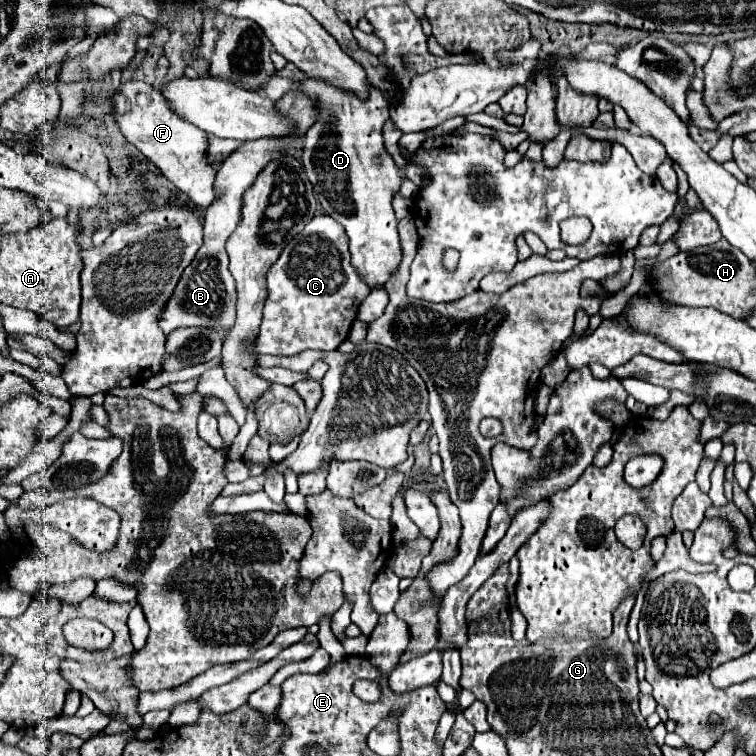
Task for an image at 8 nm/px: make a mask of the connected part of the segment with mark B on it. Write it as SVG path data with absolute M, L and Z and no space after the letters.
M293 135L293 139L285 139L285 143L277 143L271 139L261 139L257 143L245 143L239 151L235 151L217 171L217 181L215 187L219 191L219 199L213 201L213 205L209 209L205 209L205 225L203 225L203 245L197 251L193 263L183 271L181 281L177 283L167 307L165 307L165 315L161 317L161 327L165 329L165 333L169 335L169 331L177 329L177 327L225 327L229 329L233 325L233 315L235 315L235 283L233 277L229 273L229 257L225 255L225 243L229 239L229 235L235 231L237 221L239 221L239 211L241 211L241 195L245 193L245 187L249 187L249 183L253 183L253 179L259 175L261 167L265 167L265 163L269 163L269 159L273 159L275 153L279 153L285 145L289 145L291 141L295 141L297 135Z

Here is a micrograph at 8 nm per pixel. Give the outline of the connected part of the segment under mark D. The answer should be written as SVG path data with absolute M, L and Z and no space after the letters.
M273 75L263 85L263 91L269 99L279 99L293 87L305 91L305 95L313 95L313 99L317 99L323 109L319 111L319 121L305 133L305 173L315 187L323 211L343 225L349 237L351 265L357 269L369 289L385 287L403 257L391 199L405 179L411 179L415 185L423 185L425 173L421 167L413 165L399 169L393 157L387 153L381 127L389 117L389 103L375 87L365 103L361 103L361 99L353 99L353 95L345 95L345 91L325 87L325 83L317 83L317 79L303 79L301 83L293 83Z

